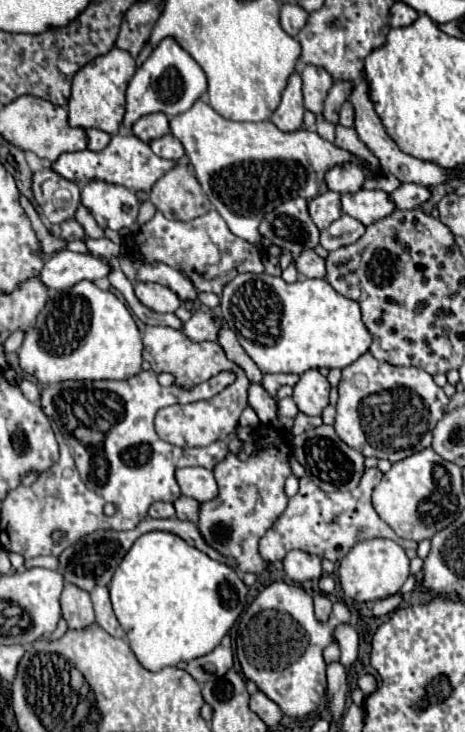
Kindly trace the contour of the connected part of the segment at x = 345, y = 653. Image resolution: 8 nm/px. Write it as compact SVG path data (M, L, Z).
M343 623L343 625L335 627L333 635L335 635L335 641L341 647L341 659L339 661L345 667L349 667L359 656L359 634L357 629L347 625L347 623Z

